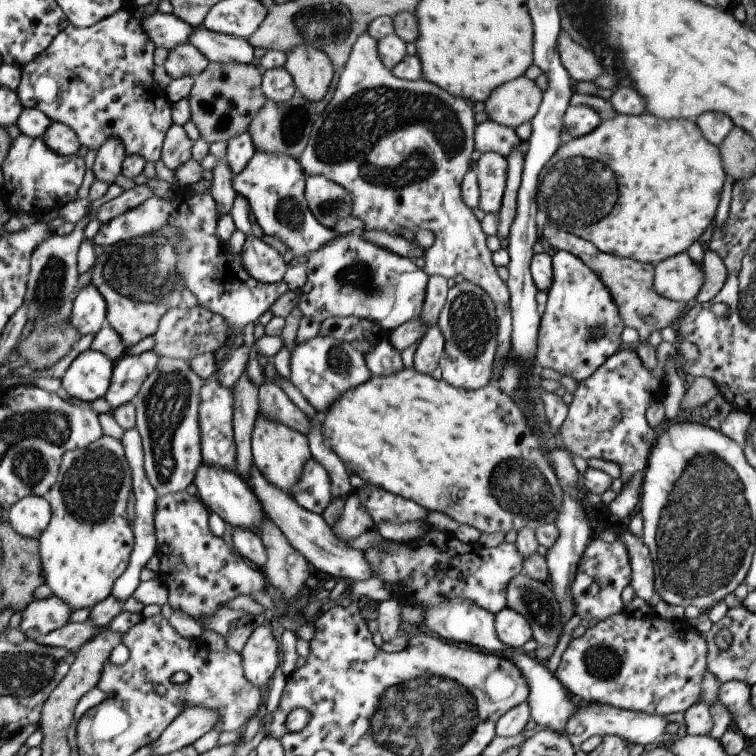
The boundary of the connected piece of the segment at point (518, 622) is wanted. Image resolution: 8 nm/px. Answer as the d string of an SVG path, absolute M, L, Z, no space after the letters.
M505 606L494 614L494 631L508 650L519 648L532 638L532 630L524 616Z

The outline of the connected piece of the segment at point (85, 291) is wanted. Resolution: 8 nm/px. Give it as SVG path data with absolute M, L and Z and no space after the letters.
M93 283L77 289L70 310L70 323L80 336L95 334L106 324L106 306Z

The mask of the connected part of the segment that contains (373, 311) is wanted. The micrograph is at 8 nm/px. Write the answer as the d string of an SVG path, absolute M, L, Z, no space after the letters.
M358 230L352 231L349 234L337 235L332 241L329 241L327 245L324 245L319 250L312 252L306 256L306 282L296 292L296 307L299 308L299 312L307 318L312 318L317 322L321 322L329 317L357 317L360 319L373 321L379 325L384 335L397 328L400 324L407 322L408 320L419 318L420 310L422 309L422 302L424 299L424 290L428 279L428 274L418 269L414 261L409 257L404 257L392 252L389 252L386 248L381 248L377 245L368 243L362 239L362 234Z

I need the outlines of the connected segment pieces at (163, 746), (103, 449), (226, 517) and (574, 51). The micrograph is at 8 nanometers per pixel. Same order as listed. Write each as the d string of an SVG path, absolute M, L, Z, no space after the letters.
M194 706L184 708L160 734L157 740L154 740L153 751L151 755L166 755L177 749L192 745L197 738L201 738L205 732L214 729L214 724L218 721L218 712L215 709L207 707Z
M101 435L85 448L63 453L55 482L43 496L51 507L49 522L37 538L44 584L73 611L86 606L91 608L103 600L110 593L112 582L128 565L134 536L127 523L125 504L131 495L131 484L121 441Z
M201 462L194 474L192 483L197 488L197 498L199 498L199 500L206 506L209 512L217 514L221 520L224 520L226 524L232 528L249 529L257 533L257 530L260 528L262 521L264 520L265 513L263 512L262 506L257 500L255 493L252 491L252 488L237 473L211 467L210 465Z
M563 30L559 31L556 49L572 82L593 81L604 72L592 51L573 42Z

